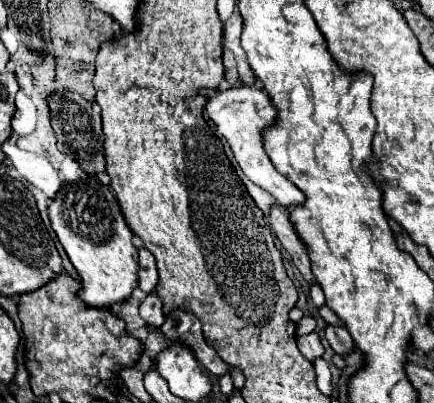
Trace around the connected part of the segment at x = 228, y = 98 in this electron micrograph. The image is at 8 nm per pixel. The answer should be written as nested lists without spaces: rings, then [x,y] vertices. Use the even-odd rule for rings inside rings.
[[[236,83],[236,87],[230,87],[228,91],[202,91],[208,97],[206,113],[216,123],[218,131],[224,135],[224,139],[230,143],[230,149],[244,171],[244,175],[254,181],[258,187],[266,189],[280,207],[296,207],[304,203],[304,193],[290,183],[284,175],[280,175],[274,165],[270,163],[270,157],[266,155],[262,147],[262,131],[276,121],[276,107],[272,105],[270,97],[258,89],[258,87],[246,87],[242,83]]]

